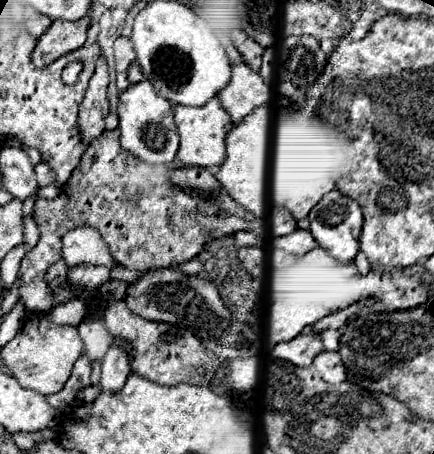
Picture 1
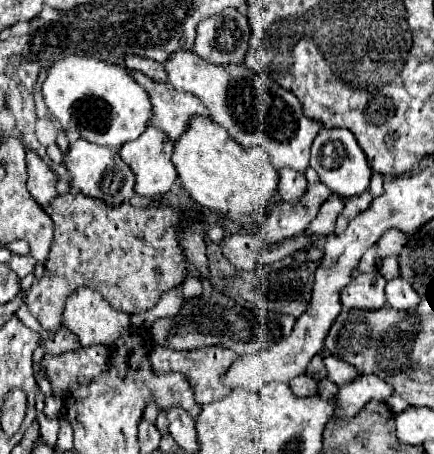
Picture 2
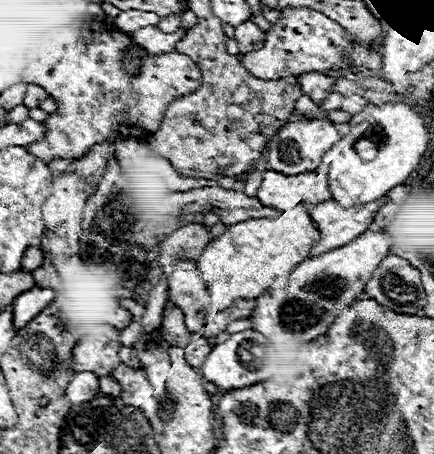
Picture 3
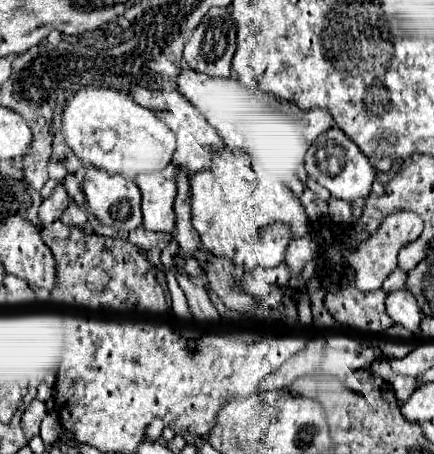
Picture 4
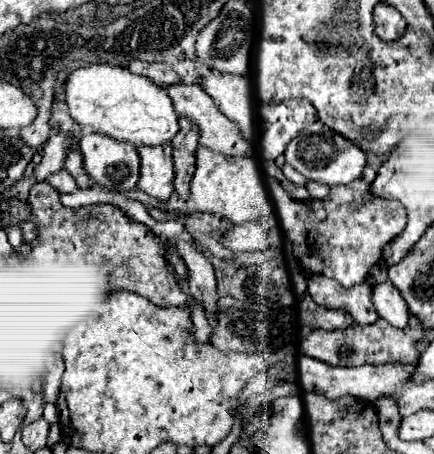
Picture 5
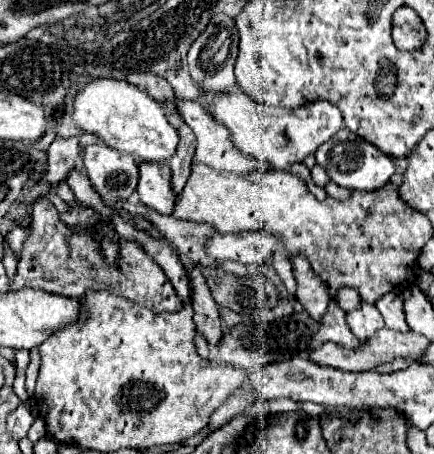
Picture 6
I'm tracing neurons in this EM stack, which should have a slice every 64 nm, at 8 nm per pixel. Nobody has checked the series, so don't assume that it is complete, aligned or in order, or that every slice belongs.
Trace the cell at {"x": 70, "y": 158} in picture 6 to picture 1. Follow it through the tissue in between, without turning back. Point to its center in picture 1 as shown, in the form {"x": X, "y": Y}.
{"x": 95, "y": 109}

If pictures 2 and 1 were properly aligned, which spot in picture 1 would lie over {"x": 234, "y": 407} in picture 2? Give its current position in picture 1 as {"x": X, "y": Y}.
{"x": 167, "y": 395}

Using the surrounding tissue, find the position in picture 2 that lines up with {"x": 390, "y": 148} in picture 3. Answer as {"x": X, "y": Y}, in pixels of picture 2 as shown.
{"x": 93, "y": 93}

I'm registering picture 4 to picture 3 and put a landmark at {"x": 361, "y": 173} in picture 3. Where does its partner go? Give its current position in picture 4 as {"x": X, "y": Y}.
{"x": 133, "y": 135}

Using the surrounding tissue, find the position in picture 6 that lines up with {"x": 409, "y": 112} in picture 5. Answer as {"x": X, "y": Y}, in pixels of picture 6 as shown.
{"x": 428, "y": 118}

